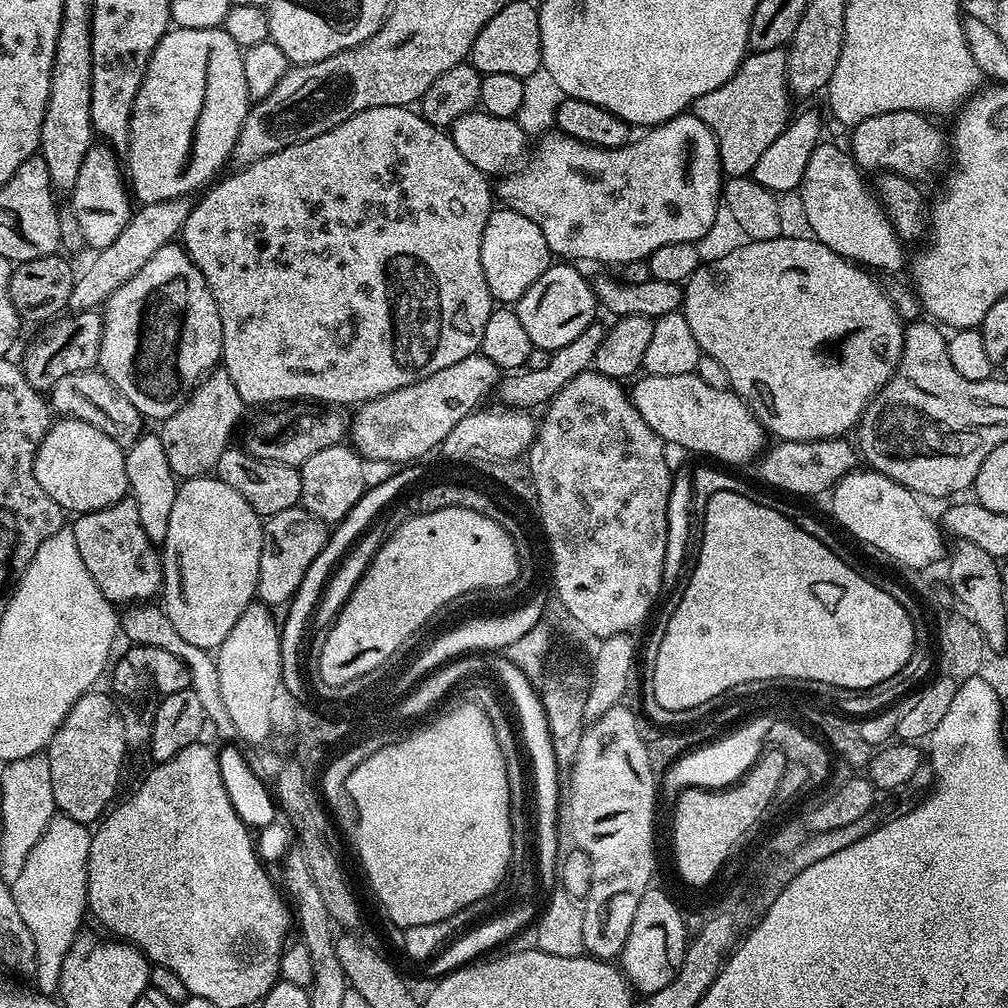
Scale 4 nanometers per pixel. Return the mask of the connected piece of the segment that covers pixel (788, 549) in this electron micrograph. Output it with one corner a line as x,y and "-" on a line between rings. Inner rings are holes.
714,494
712,498
705,504
705,510
702,515
702,531
700,532
700,541
698,543
698,549
700,553
696,556
696,569
688,576
688,585
684,588
684,593
680,596
680,601
676,604
676,609
672,612
672,617
668,620
668,625
664,628
664,633
660,636
660,645
657,646
656,652
654,652
654,658
656,659
656,689
660,695
660,700
658,705
662,706
668,704
669,706
682,706
684,704
692,704
693,706
698,706
698,701
702,698
708,696
713,696
719,689
728,688
728,684
735,684
738,680
748,680
752,677
762,676
775,676
775,675
789,675
789,676
816,676
814,682
826,682
830,686
838,686
839,688
846,688
849,690
861,690
865,688
872,688
878,686
879,683
886,682
892,675
898,674
904,666
906,666
907,660
912,654
912,649
916,644
915,640
915,628
912,625
912,619
908,616
907,610
903,609
901,605
898,604
890,596
886,590
880,588
873,583
871,579
867,576
864,577
862,573
855,572
846,561
843,560
843,555
840,552
835,552
834,550
826,547
822,542
816,537
811,537
806,530
799,528
797,521
790,517
786,517
780,512
779,507
771,506
768,502
760,503
758,501
752,501
750,498
744,497
742,494

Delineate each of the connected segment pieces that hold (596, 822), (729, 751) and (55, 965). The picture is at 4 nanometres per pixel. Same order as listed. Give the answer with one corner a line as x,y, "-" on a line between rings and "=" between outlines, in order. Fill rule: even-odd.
625,706
606,710
599,718
591,721
579,733
580,745
576,748
576,761
572,764
572,785
566,788
566,812
572,827
572,844
582,849
590,858
592,877
590,890
585,894
582,907
582,938
584,952
597,960
615,961
624,949
630,934
630,922
638,911
642,894
653,883
652,871
656,868
656,844
652,835
656,832
656,792
658,796
658,772
652,766
648,744
638,738
634,724
637,713
=
747,721
737,727
736,733
723,742
714,742
703,746
693,747
691,750
679,756
674,763
668,765
662,776
662,792
675,798
685,788
727,788
736,783
747,772
749,766
754,763
762,751
760,736
765,732
767,722
753,723
=
56,814
48,826
46,826
45,832
39,838
37,844
30,850
29,856
26,858
25,865
22,868
22,874
19,875
18,880
14,882
11,887
12,897
14,902
18,906
18,914
22,914
22,922
26,922
26,926
30,926
30,934
34,934
34,942
36,943
36,955
39,963
42,967
39,969
38,975
35,977
35,987
39,989
41,993
52,994
60,987
60,971
62,970
62,962
66,958
66,954
70,950
72,943
76,941
77,936
81,935
82,928
80,923
83,922
84,916
86,920
86,913
88,912
88,855
90,854
90,842
92,841
92,832
89,825
80,824
76,820
63,814

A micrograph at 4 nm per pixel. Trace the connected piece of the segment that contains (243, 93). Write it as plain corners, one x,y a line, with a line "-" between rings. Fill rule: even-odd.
222,26
219,28
207,28
206,30
173,27
160,39
158,46
154,46
154,54
144,71
142,86
134,98
132,117
130,118
130,138
128,139
128,150
126,153
126,159
128,159
126,176
130,181
130,192
141,205
166,202
167,200
179,200
192,194
188,192
197,191
196,193
199,193
201,189
211,185
221,175
220,167
232,160
232,151
238,142
238,134
242,130
242,122
246,122
246,114
250,107
248,91
246,90
246,73
242,70
243,57
244,53
241,48
236,45
234,38
230,38
230,34
226,34
226,30

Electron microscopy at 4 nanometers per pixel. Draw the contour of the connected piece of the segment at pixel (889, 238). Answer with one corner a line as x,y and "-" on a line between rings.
817,143
807,153
809,156
804,164
804,177
798,185
803,209
806,210
815,239
865,269
877,268
880,272
888,272
884,274
900,274
896,272
903,268
905,271
905,245
888,220
884,206
874,195
869,181
868,184
864,181
865,173
845,149
843,152
836,144
824,143

